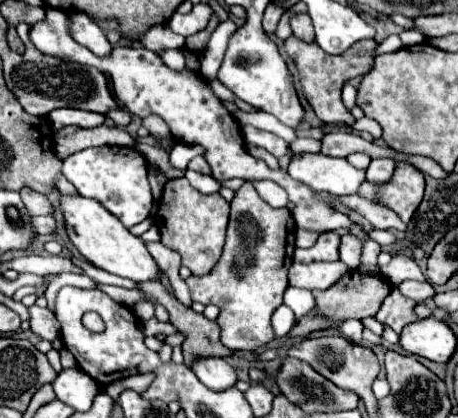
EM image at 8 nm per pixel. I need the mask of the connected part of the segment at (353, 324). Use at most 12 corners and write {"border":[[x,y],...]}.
{"border":[[345,319],[335,323],[335,329],[361,341],[363,325],[359,319]]}

